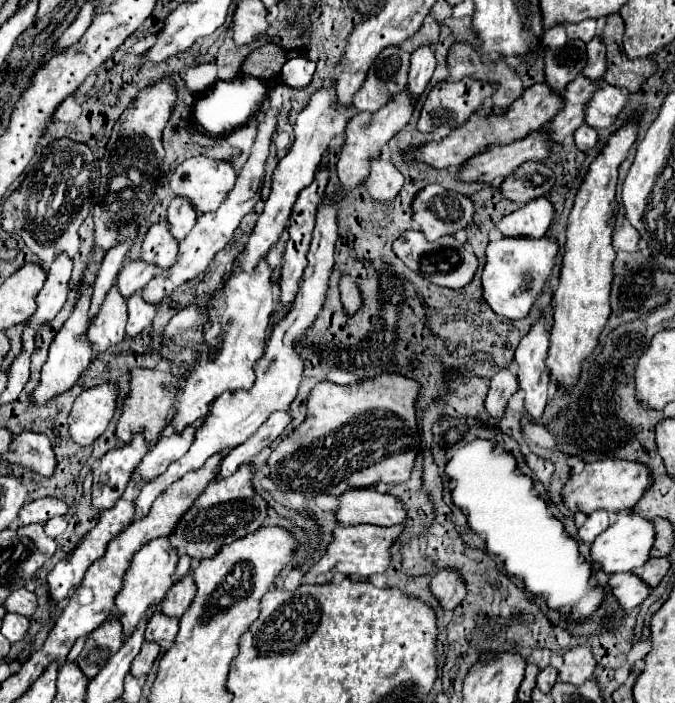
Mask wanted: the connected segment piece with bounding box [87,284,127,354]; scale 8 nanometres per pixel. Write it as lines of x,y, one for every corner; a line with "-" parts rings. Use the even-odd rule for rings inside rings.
117,284
107,294
103,310
97,314
95,322
89,326
87,338
97,354
107,352
109,348
125,340
125,322
127,322
127,302
117,290

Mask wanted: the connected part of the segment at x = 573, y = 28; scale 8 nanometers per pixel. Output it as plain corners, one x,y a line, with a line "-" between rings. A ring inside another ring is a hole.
583,20
577,24
567,26
567,36
569,38
583,38
583,42
591,42
597,36
597,20

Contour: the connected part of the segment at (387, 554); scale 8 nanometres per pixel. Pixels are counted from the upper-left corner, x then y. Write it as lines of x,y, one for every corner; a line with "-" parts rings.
357,524
357,526
337,526
335,528
335,540
327,546
325,556
311,566
311,570
303,576
303,582
307,584
325,584
331,582
335,572
341,572
345,576
357,574
361,578
369,578
373,574
383,574
391,568
391,546
405,530
405,524
381,528
373,524

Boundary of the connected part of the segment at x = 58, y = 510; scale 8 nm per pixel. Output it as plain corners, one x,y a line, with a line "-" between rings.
39,498
39,500
33,500
29,504
25,504
19,512
19,526
27,526
27,524
33,524
33,522
47,522
55,516
65,516
69,510
69,506
59,500
59,498

